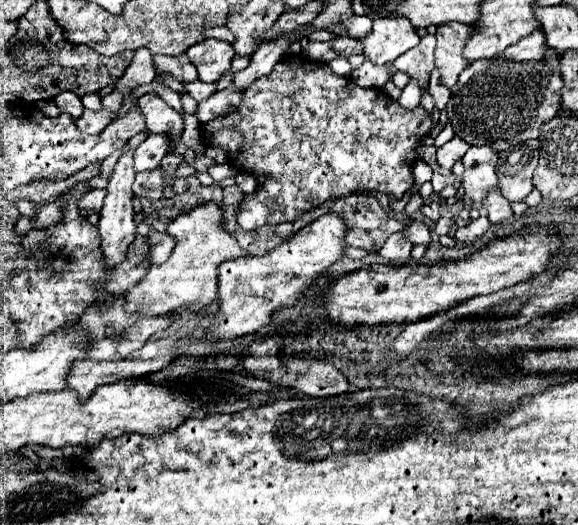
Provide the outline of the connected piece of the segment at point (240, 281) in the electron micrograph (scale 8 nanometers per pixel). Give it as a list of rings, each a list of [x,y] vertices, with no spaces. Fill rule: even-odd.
[[[327,212],[309,226],[301,228],[287,244],[267,252],[265,256],[245,256],[237,260],[227,260],[219,266],[219,314],[207,330],[207,338],[237,338],[243,334],[253,334],[271,316],[283,308],[299,304],[309,288],[325,276],[325,270],[335,262],[345,258],[347,226],[341,216]]]

